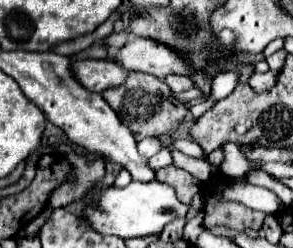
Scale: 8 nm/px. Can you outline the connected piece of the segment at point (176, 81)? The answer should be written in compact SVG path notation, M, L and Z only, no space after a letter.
M167 76L165 82L169 84L173 92L185 92L185 90L195 88L195 82L189 76Z

